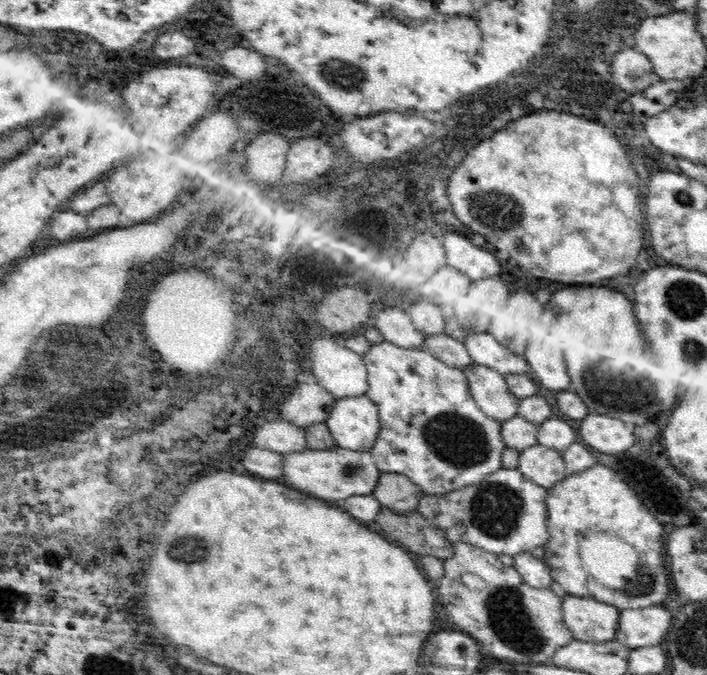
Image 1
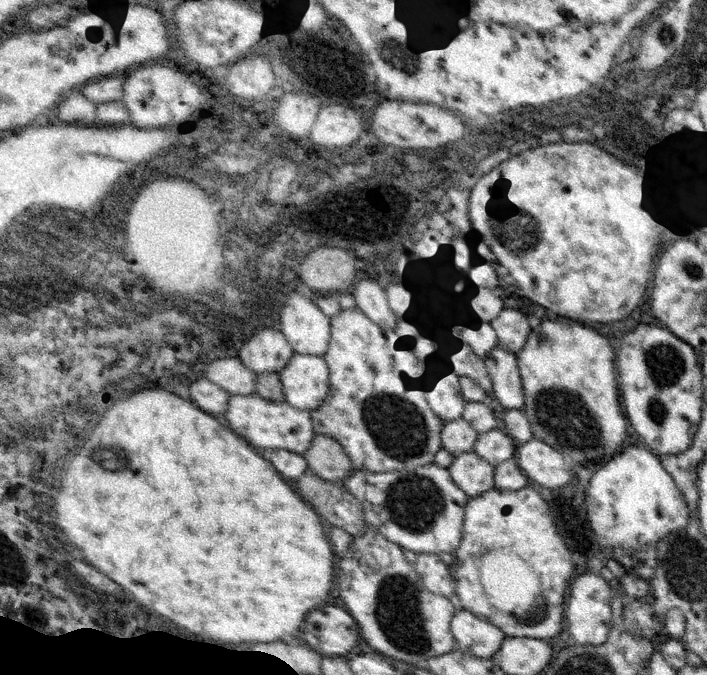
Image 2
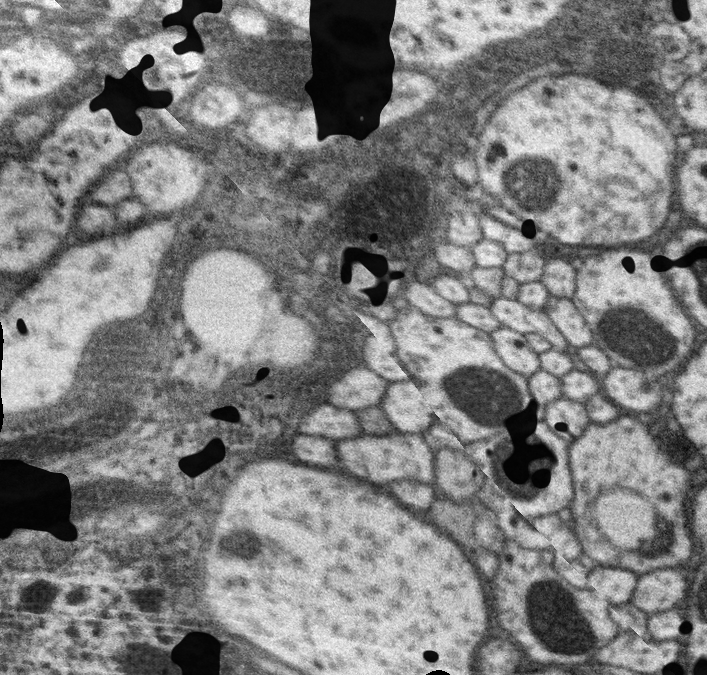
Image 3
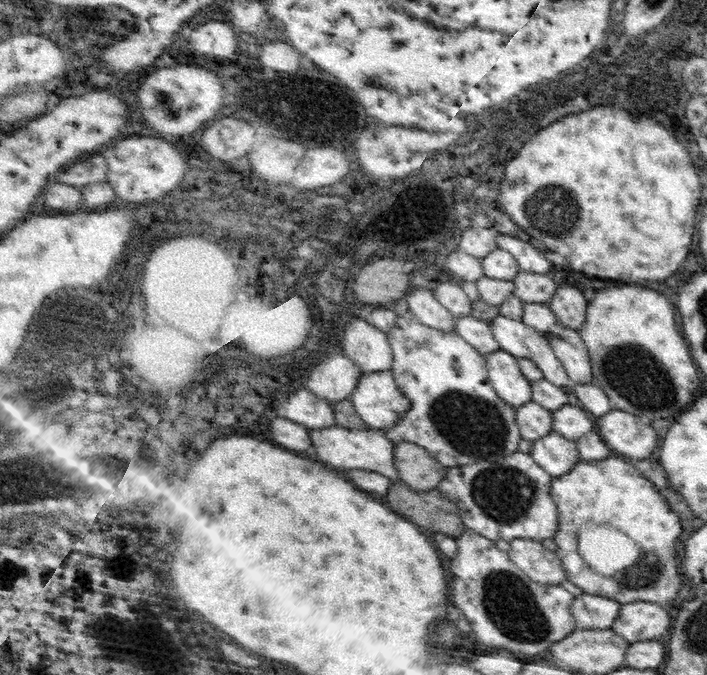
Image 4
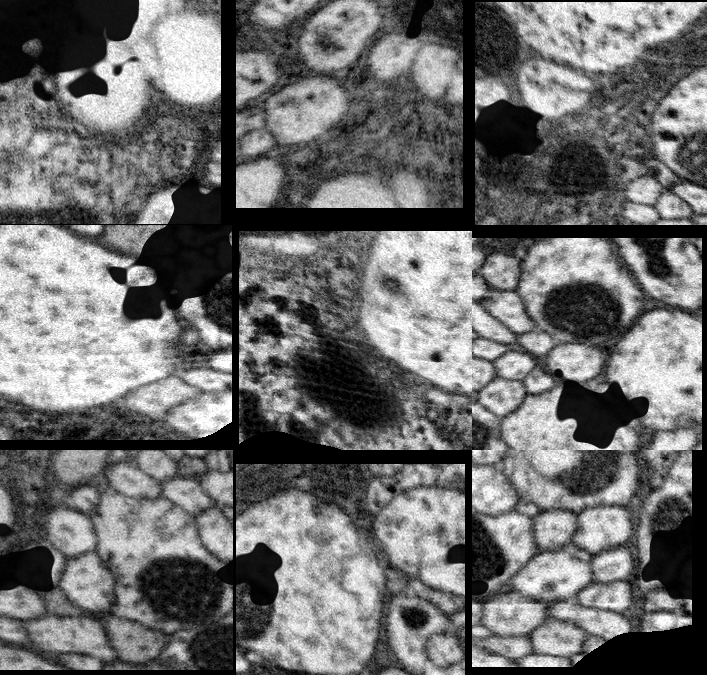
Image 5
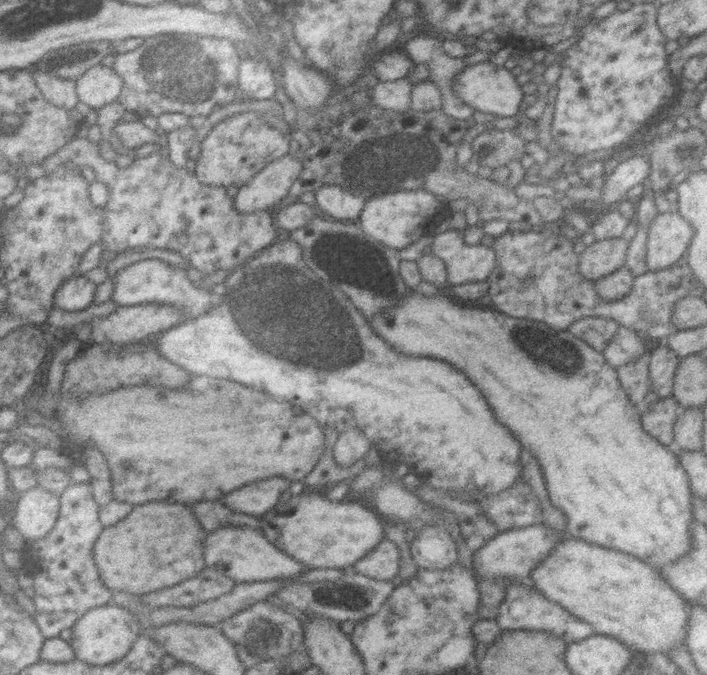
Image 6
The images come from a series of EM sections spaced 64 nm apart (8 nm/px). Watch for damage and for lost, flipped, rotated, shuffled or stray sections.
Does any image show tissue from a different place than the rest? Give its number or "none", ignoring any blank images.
6

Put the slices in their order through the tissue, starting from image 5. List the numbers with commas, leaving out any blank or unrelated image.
5, 4, 3, 2, 1

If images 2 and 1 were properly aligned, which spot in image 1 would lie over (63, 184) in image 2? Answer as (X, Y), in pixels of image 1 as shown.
(71, 303)

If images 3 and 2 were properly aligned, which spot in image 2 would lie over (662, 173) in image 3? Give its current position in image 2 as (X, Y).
(646, 262)

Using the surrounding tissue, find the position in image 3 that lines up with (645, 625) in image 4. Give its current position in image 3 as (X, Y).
(667, 593)

